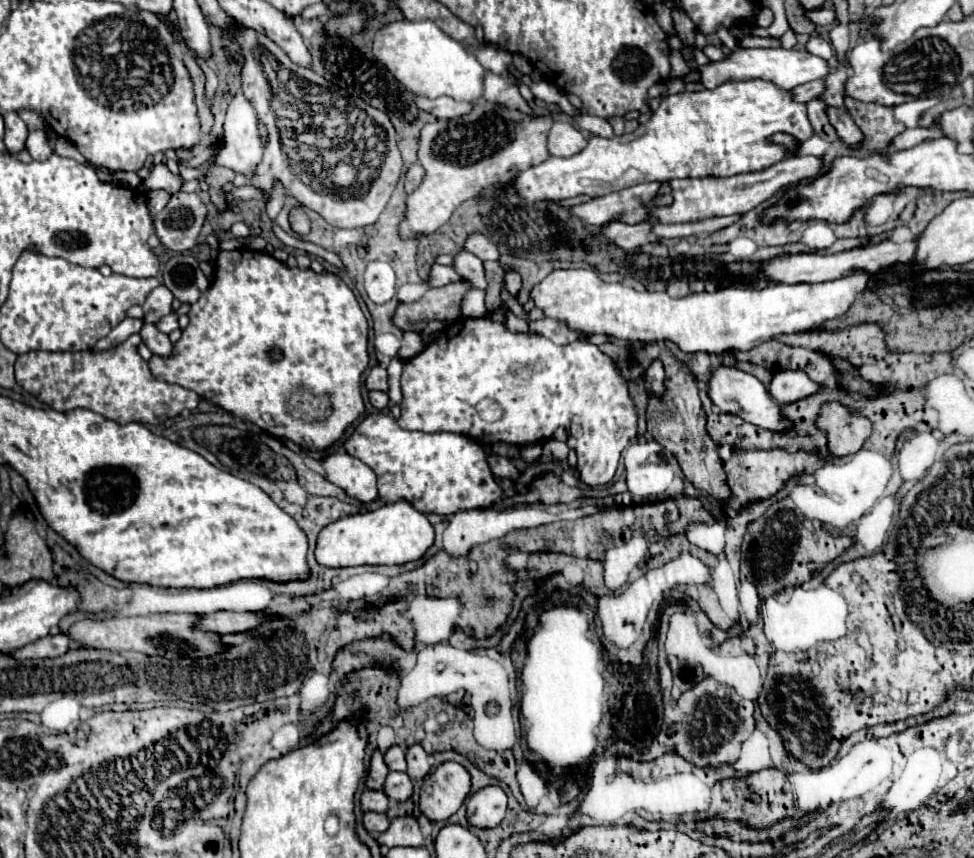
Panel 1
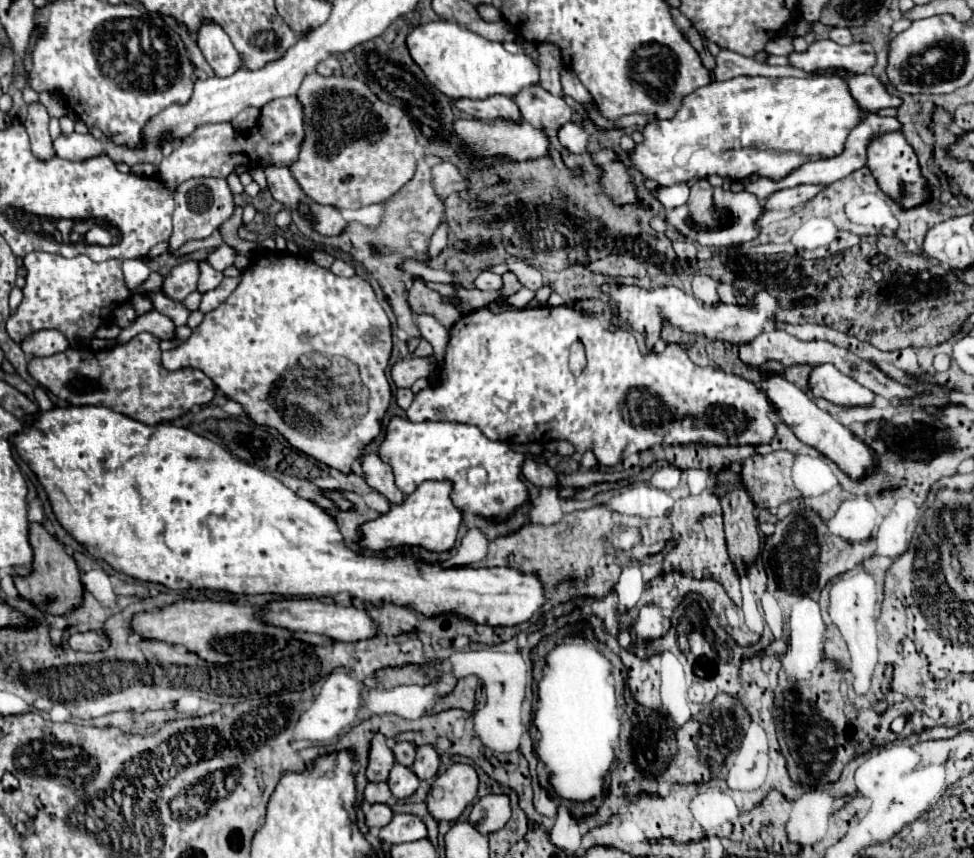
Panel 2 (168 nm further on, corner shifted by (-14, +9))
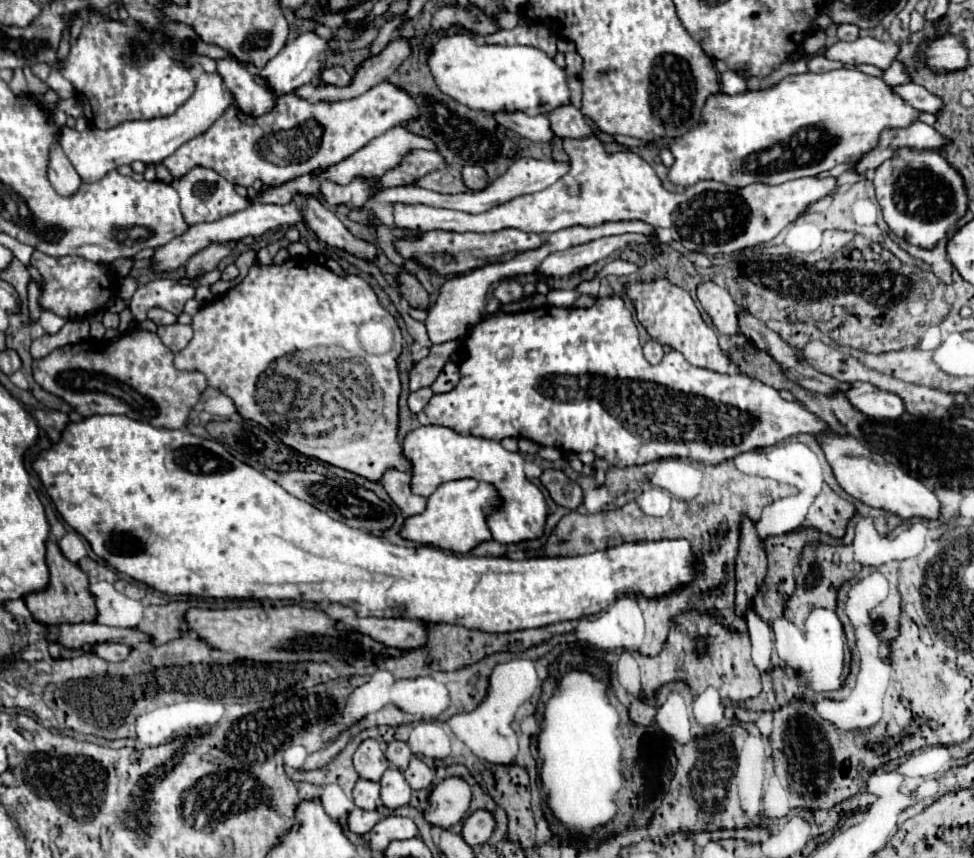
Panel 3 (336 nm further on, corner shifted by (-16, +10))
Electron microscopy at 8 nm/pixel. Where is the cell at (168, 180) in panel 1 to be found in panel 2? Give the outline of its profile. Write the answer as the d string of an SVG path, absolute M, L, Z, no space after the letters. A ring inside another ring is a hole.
M296 97L286 99L274 99L274 117L270 115L270 109L266 107L256 125L246 131L234 129L230 123L214 123L198 127L190 137L182 141L180 147L176 147L168 157L162 159L158 165L158 171L162 175L162 181L168 189L176 189L180 183L192 179L192 177L228 177L234 173L238 165L252 169L252 167L290 167L300 153L300 143L304 139L304 111Z

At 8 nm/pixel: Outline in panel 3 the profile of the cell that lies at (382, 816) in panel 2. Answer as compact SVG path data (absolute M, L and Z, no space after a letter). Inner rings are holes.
M354 808L348 818L348 828L356 834L368 834L380 820L382 820L382 814L378 810Z

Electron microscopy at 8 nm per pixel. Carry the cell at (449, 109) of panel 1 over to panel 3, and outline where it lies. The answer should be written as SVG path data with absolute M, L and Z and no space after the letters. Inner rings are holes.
M500 110L494 114L494 120L500 126L514 130L516 134L520 134L528 140L534 140L534 142L546 142L546 140L552 140L552 136L554 136L546 116L528 116L520 110L514 110L514 112Z

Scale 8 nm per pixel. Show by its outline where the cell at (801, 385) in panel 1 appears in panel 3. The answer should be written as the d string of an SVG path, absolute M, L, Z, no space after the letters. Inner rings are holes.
M870 382L852 384L844 390L844 396L854 410L872 418L898 418L904 412L904 404L896 394L884 392Z

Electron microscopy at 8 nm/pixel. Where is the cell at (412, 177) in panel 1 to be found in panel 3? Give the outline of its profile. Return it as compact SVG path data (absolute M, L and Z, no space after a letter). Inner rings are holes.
M464 166L462 180L468 190L482 190L482 188L486 188L488 176L486 176L484 168L480 168L480 166Z

